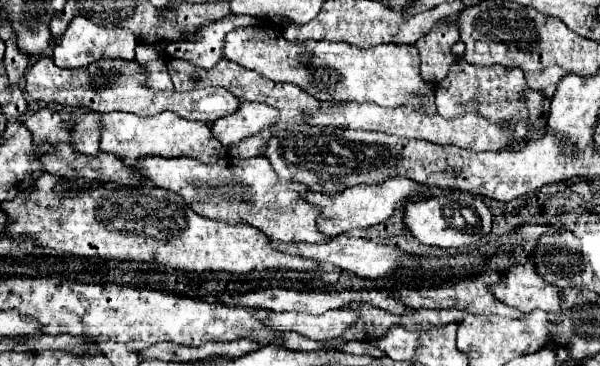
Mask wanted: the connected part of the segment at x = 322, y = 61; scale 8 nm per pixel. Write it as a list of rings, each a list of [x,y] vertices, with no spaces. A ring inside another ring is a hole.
[[[246,26],[226,34],[224,58],[264,74],[274,82],[292,82],[322,102],[374,102],[384,108],[414,106],[434,114],[434,92],[420,78],[420,54],[414,44],[358,48],[346,42],[288,42],[276,26]],[[424,94],[426,98],[418,98]]]

